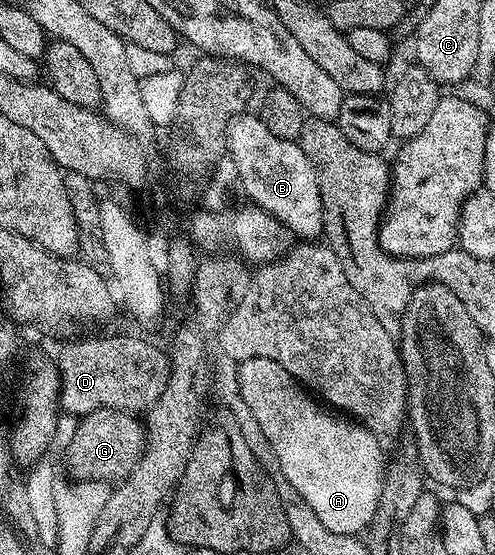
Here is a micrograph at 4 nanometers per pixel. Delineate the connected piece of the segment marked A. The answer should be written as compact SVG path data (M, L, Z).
M249 358L242 361L238 368L238 399L243 400L253 413L253 418L257 418L257 426L261 426L261 434L269 438L269 446L273 446L273 454L277 454L277 462L281 462L285 478L293 482L293 490L297 490L297 494L301 494L301 498L305 498L305 502L313 506L313 514L321 518L321 526L325 526L325 530L350 536L362 533L362 528L364 531L375 516L379 495L383 489L384 445L380 444L379 439L363 427L362 423L344 418L328 410L318 399L312 398L308 389L292 378L285 366L273 362L273 358Z

